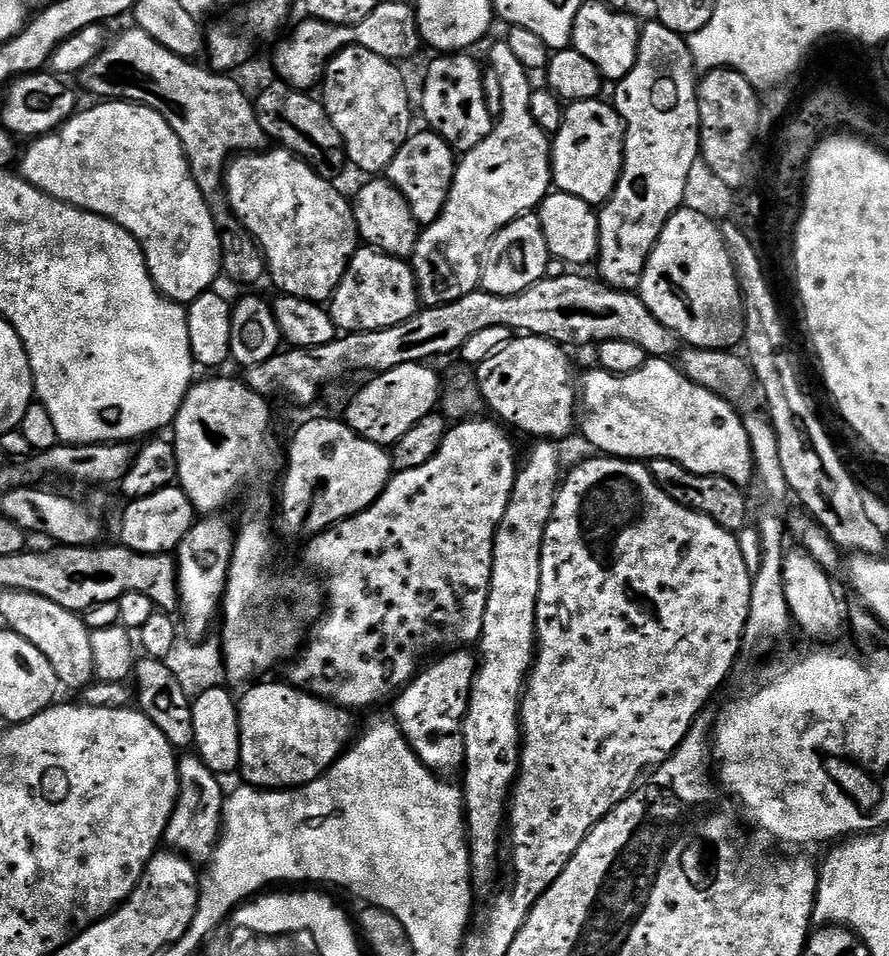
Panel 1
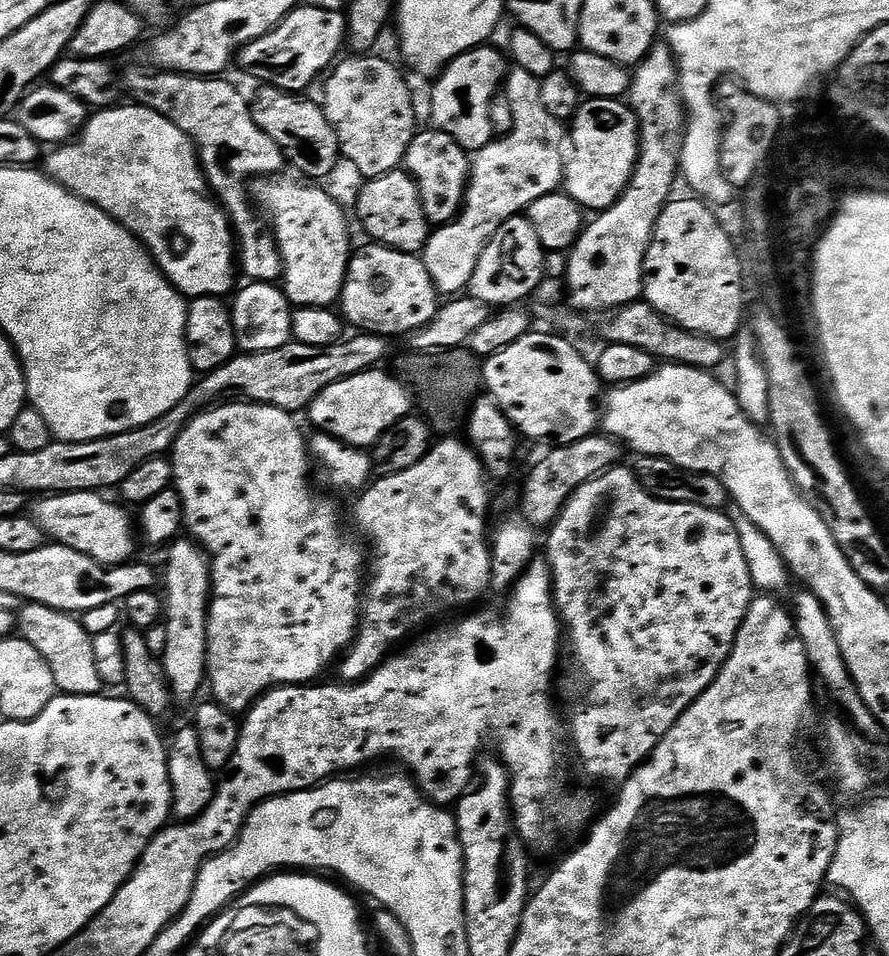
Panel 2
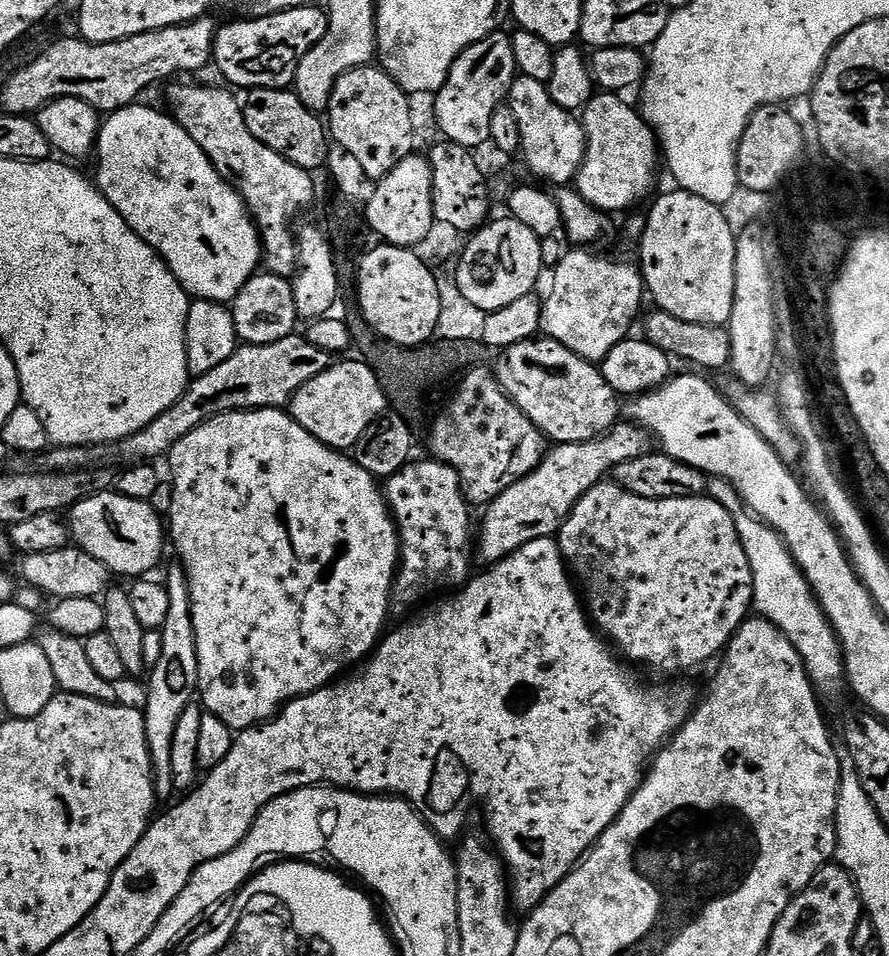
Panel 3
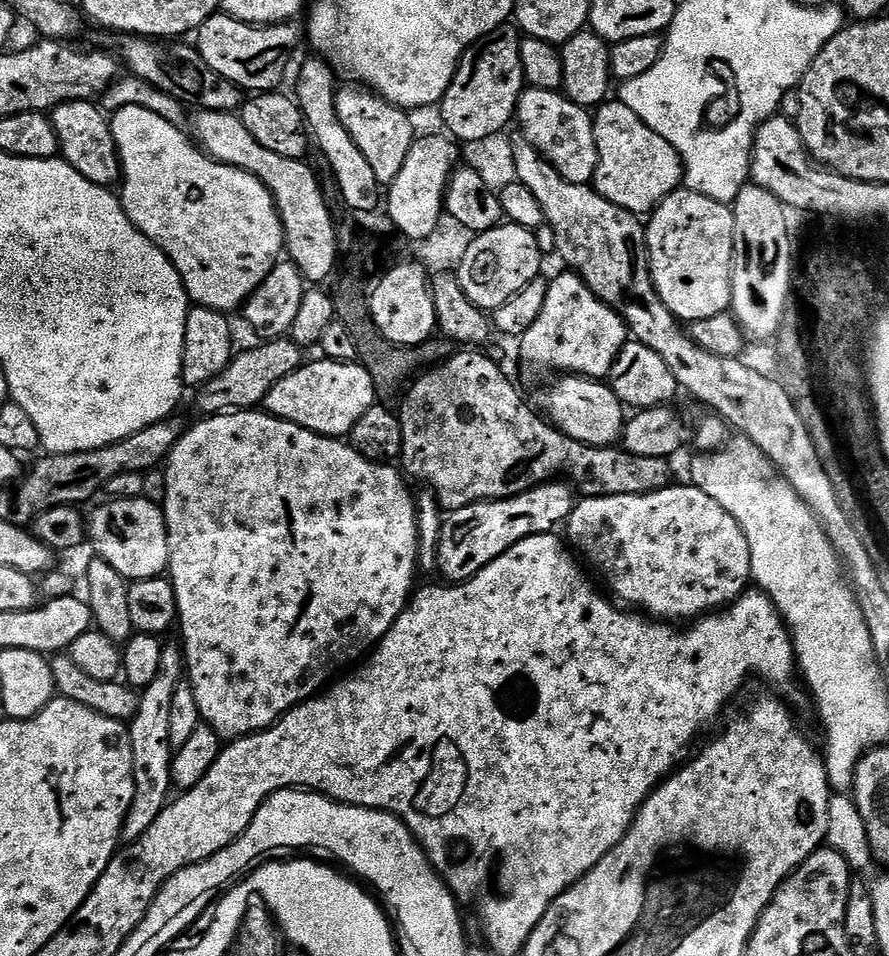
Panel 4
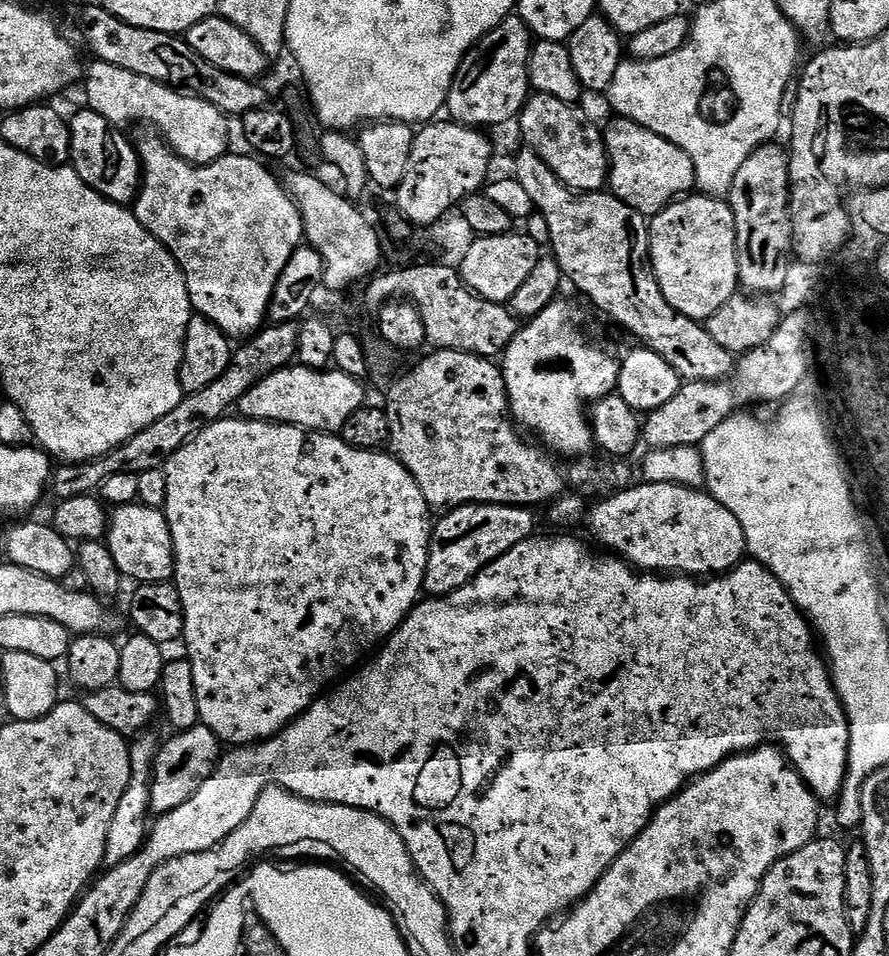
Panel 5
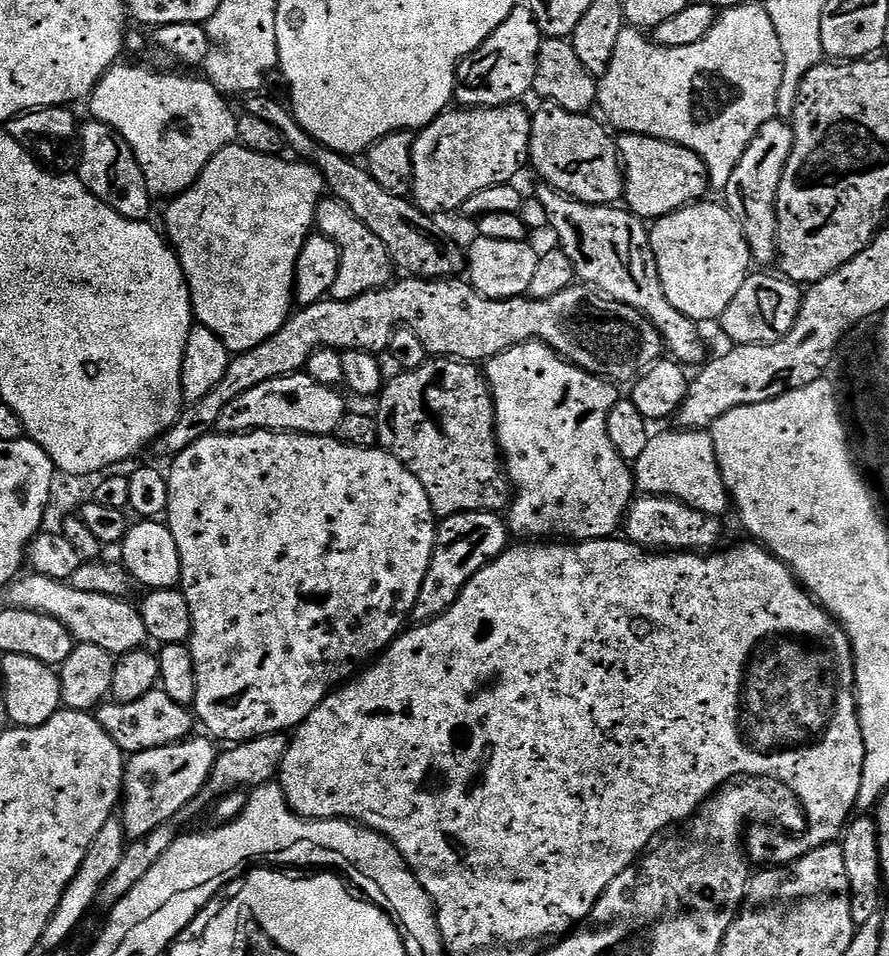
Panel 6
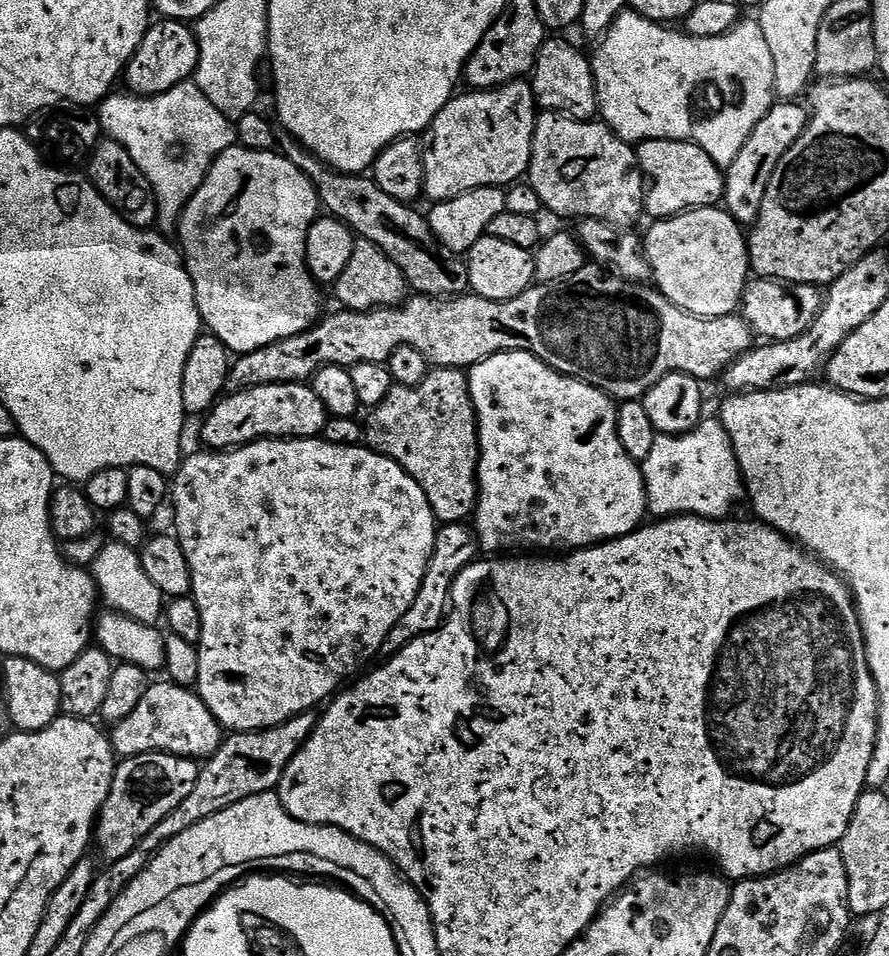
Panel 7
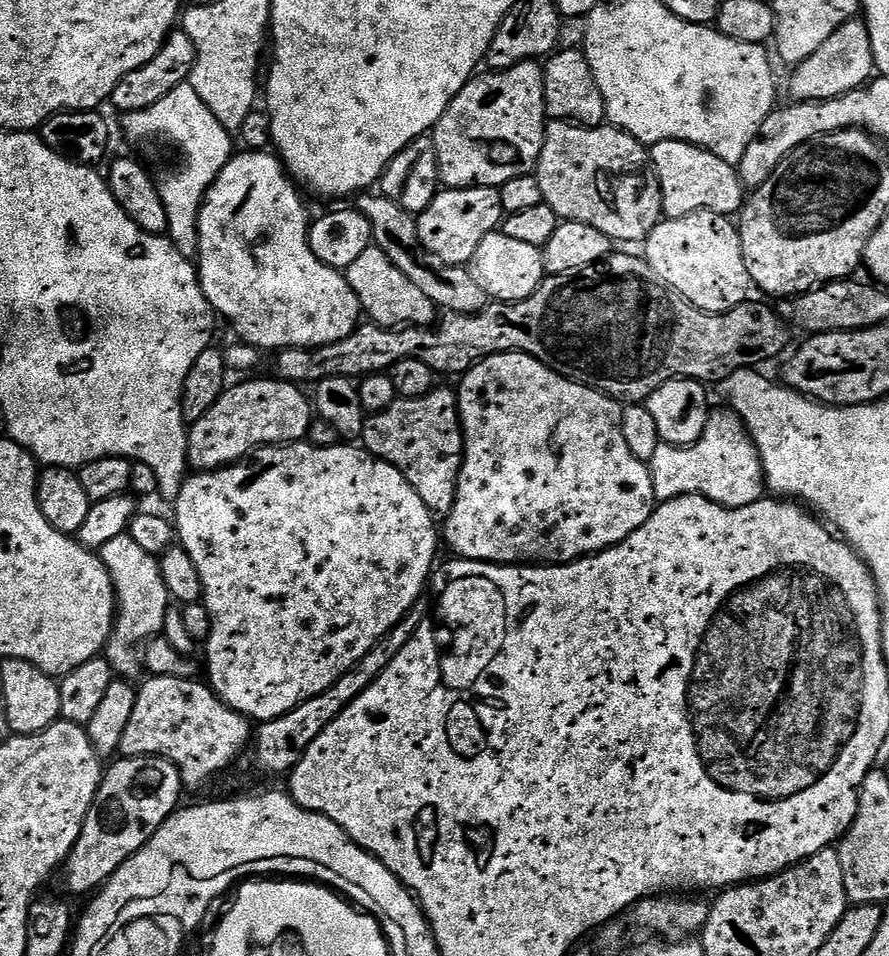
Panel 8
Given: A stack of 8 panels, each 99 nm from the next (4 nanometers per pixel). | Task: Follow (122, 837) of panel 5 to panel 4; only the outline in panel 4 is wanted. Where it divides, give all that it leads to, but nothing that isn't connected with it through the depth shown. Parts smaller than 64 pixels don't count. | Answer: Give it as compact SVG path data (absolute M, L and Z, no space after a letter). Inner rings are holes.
M170 642L164 644L162 662L158 666L158 674L154 674L154 682L140 692L138 714L128 724L130 734L130 750L134 750L134 802L126 814L124 823L125 841L140 840L150 826L158 819L158 814L167 808L174 792L172 783L172 757L174 749L170 742L170 706L174 703L174 690L186 676L184 653Z

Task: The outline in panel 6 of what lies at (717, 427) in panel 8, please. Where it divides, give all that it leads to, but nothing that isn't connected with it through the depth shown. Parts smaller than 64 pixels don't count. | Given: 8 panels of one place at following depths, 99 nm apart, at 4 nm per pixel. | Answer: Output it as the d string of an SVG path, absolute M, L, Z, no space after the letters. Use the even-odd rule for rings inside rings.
M703 429L675 431L649 437L645 450L632 466L637 491L643 495L669 496L708 516L721 517L732 499L717 464L711 433Z

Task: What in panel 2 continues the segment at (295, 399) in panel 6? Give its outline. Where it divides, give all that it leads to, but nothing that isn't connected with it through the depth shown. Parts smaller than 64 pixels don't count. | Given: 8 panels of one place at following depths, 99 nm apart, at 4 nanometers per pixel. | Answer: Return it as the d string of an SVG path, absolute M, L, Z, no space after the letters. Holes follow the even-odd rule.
M379 367L369 368L350 378L342 378L314 397L306 409L306 417L316 432L338 438L351 448L371 450L376 443L403 416L409 415L414 408L414 397L403 380L388 372L380 372Z

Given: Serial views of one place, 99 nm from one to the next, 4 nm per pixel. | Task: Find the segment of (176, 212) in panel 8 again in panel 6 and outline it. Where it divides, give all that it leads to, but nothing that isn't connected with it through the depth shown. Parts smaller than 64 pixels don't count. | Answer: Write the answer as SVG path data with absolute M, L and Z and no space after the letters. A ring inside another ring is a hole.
M124 63L113 64L88 97L86 107L92 111L91 119L101 120L106 126L122 134L138 166L142 166L146 186L153 198L181 196L199 178L202 170L206 170L214 154L237 143L237 113L232 113L232 108L228 105L231 103L224 93L219 92L206 78L195 80L192 76L163 76L160 72L151 72L148 68L135 68L132 64Z

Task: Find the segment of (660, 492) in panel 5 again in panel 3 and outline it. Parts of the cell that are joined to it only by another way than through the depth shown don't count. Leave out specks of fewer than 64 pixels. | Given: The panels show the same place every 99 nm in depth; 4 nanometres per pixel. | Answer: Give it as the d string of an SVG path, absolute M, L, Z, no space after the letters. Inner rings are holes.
M601 482L595 484L576 503L574 510L568 516L568 521L560 527L558 543L560 553L564 556L569 569L574 573L575 579L582 589L582 596L586 601L586 611L593 625L611 641L615 651L633 665L645 664L650 671L661 672L664 676L676 676L679 672L700 668L707 660L714 659L713 661L715 661L727 649L728 643L732 641L732 636L740 625L749 619L750 609L753 607L750 562L746 558L746 550L742 546L736 529L736 517L730 515L718 501L712 499L711 495L651 500L650 498L638 498L638 494L630 494L615 482Z

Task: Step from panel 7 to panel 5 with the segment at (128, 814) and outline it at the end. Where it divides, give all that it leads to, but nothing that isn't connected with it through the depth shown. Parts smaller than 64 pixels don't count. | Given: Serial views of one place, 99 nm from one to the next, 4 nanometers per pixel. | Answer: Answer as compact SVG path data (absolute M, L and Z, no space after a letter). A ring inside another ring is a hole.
M197 726L185 732L172 734L160 746L156 756L156 767L152 769L152 793L150 802L152 812L163 814L178 810L182 802L186 802L210 778L222 755L222 742L208 728Z

